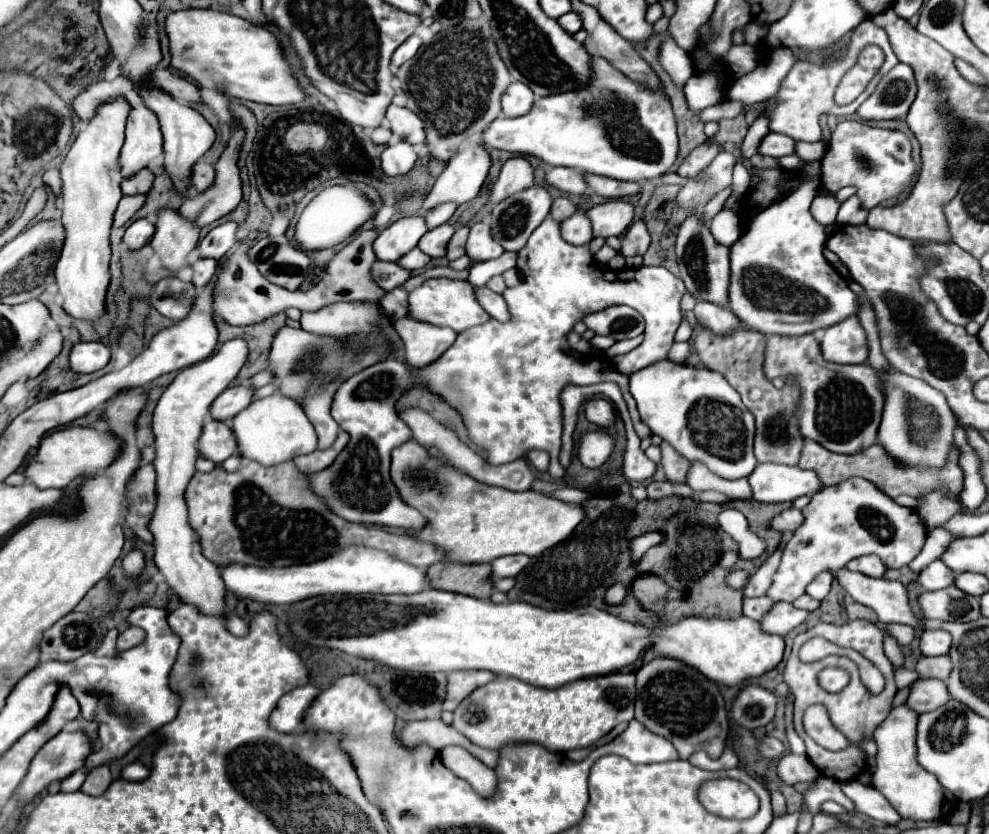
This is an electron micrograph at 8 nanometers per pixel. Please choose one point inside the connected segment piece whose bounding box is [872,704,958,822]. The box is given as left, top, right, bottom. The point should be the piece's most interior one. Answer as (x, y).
(915, 793)

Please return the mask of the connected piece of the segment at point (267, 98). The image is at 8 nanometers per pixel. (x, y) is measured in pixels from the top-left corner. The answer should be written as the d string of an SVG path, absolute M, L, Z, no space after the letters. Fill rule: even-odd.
M178 10L166 16L166 34L170 40L170 54L174 52L172 66L190 76L192 80L196 80L196 84L202 88L212 88L218 92L222 90L222 94L232 98L242 98L272 106L296 104L304 98L304 92L290 74L290 68L282 56L280 42L274 38L272 32L268 32L262 26L254 26L238 16L218 10Z

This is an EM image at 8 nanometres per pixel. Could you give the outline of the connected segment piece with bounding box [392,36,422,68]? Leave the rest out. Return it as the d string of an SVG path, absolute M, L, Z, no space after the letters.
M410 36L402 46L396 48L396 52L394 52L394 56L392 56L392 64L394 64L396 68L402 66L406 60L410 60L410 58L418 52L420 46L422 46L420 36Z

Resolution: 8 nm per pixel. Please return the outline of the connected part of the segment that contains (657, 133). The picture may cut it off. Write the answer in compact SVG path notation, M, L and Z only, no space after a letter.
M592 58L592 70L594 82L590 82L588 88L540 98L534 102L532 110L520 118L496 118L482 134L482 144L486 148L500 148L514 154L530 154L550 166L578 168L586 174L608 176L614 180L640 182L670 172L678 158L678 134L672 104L668 98L628 80L604 58Z

